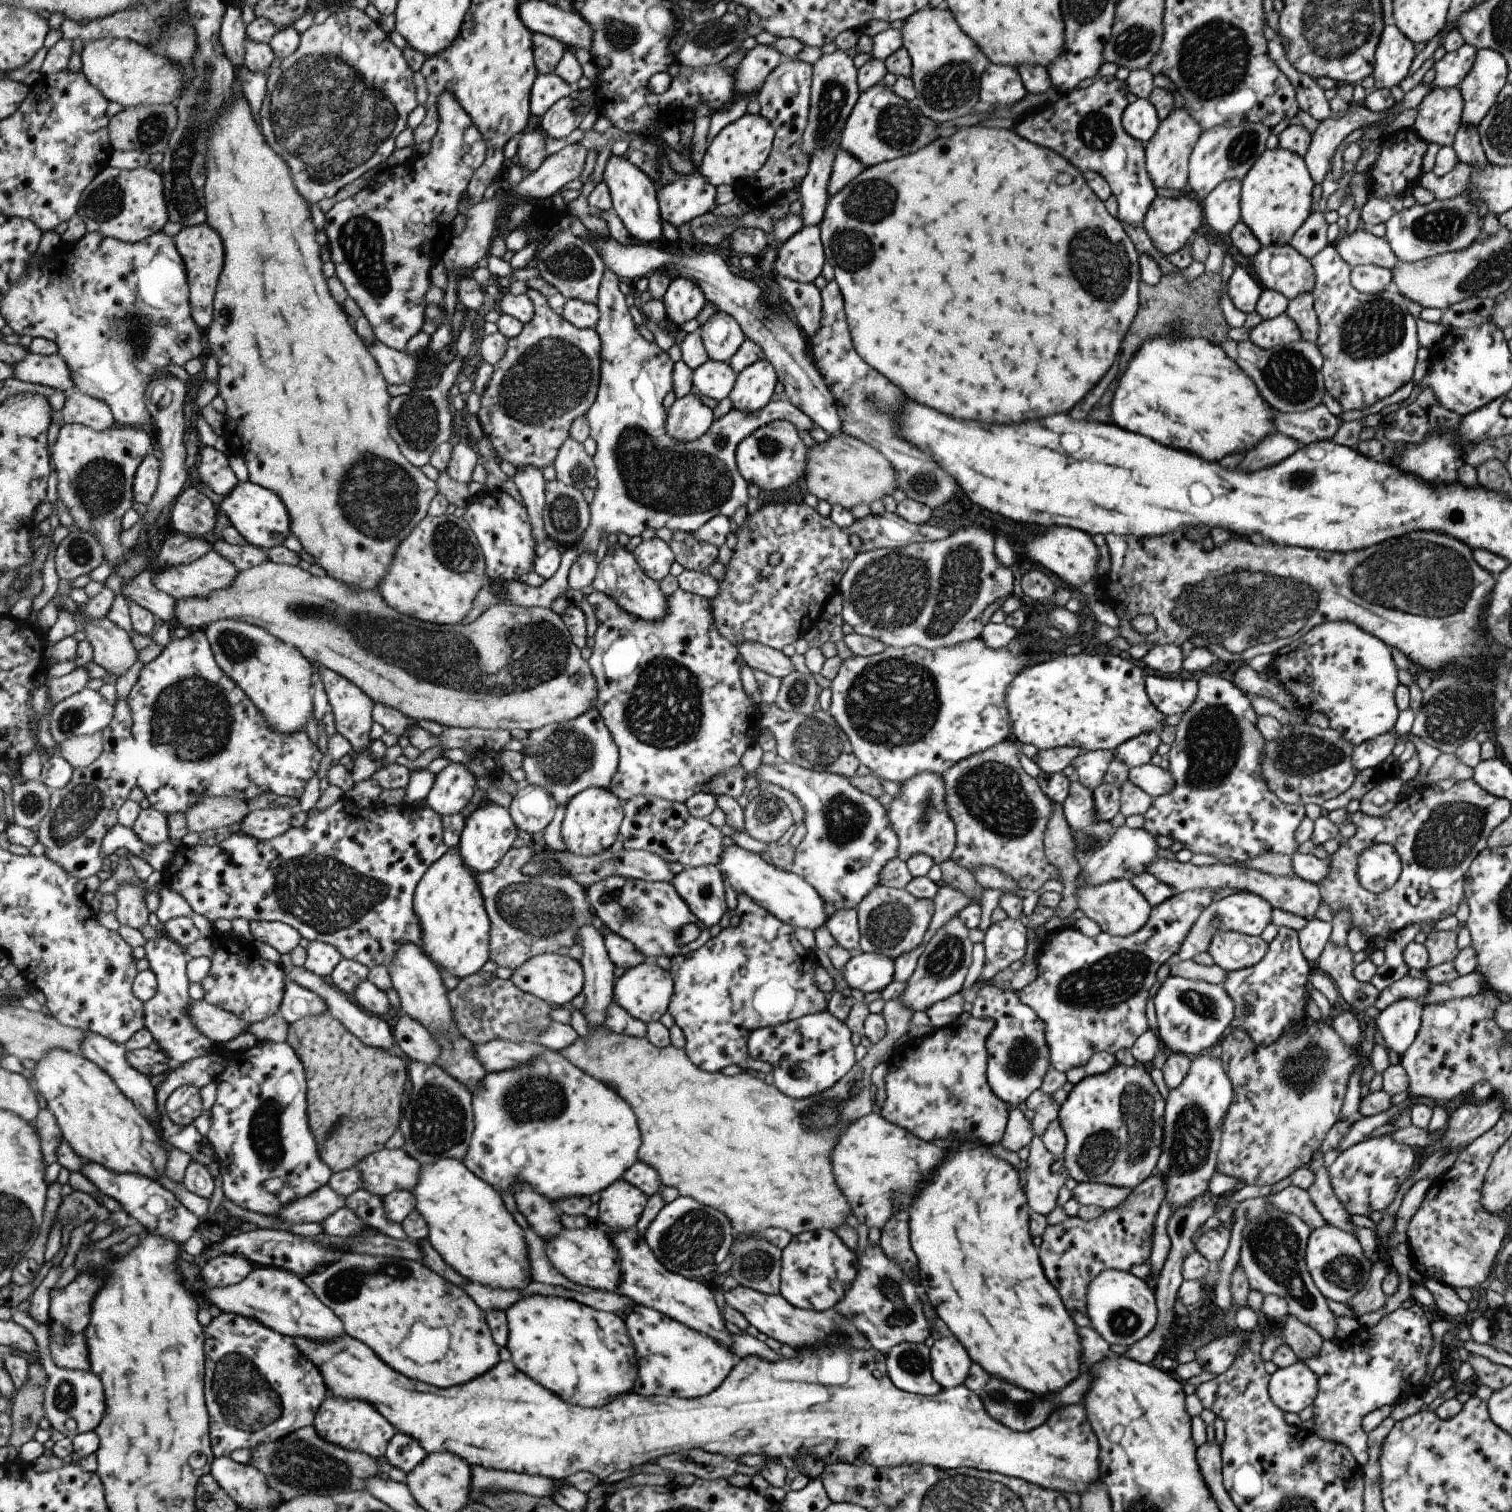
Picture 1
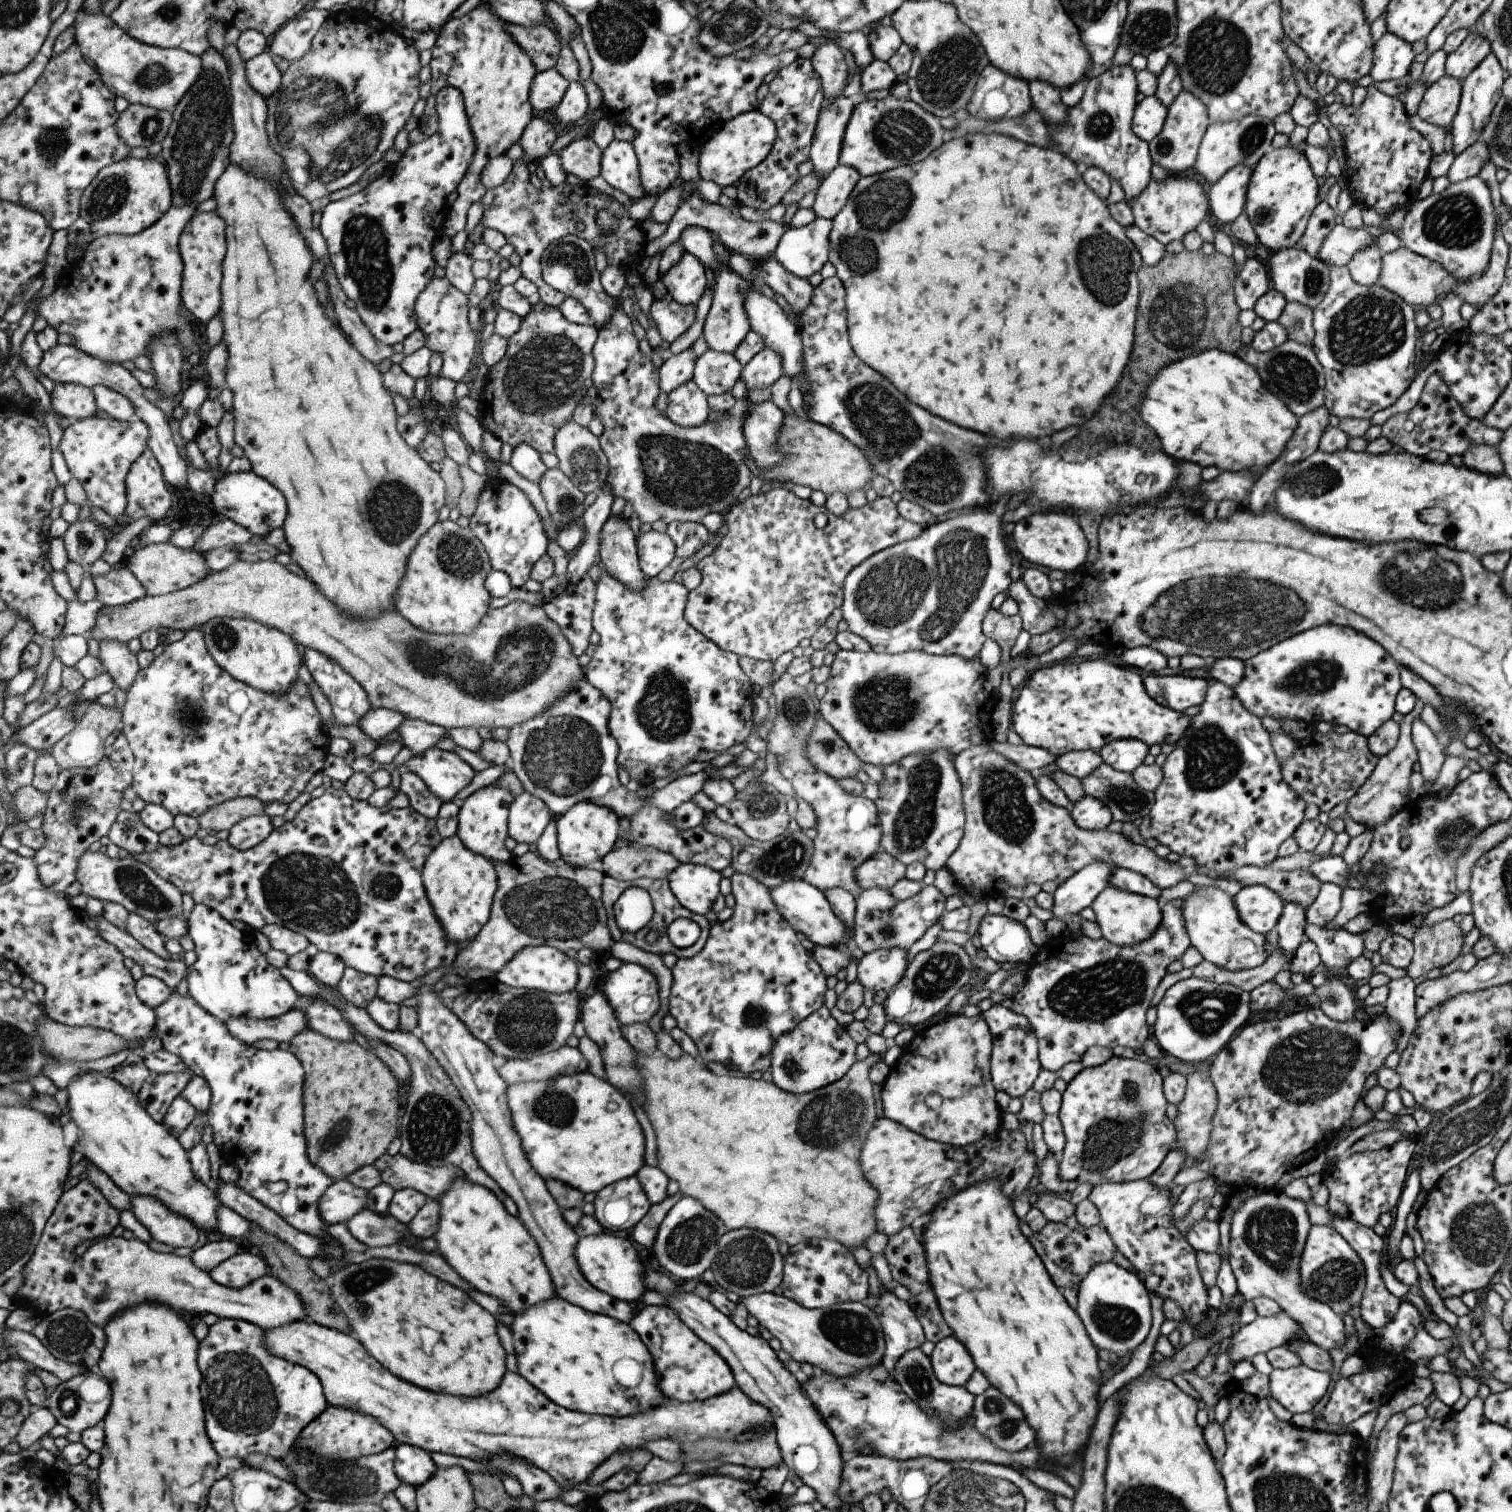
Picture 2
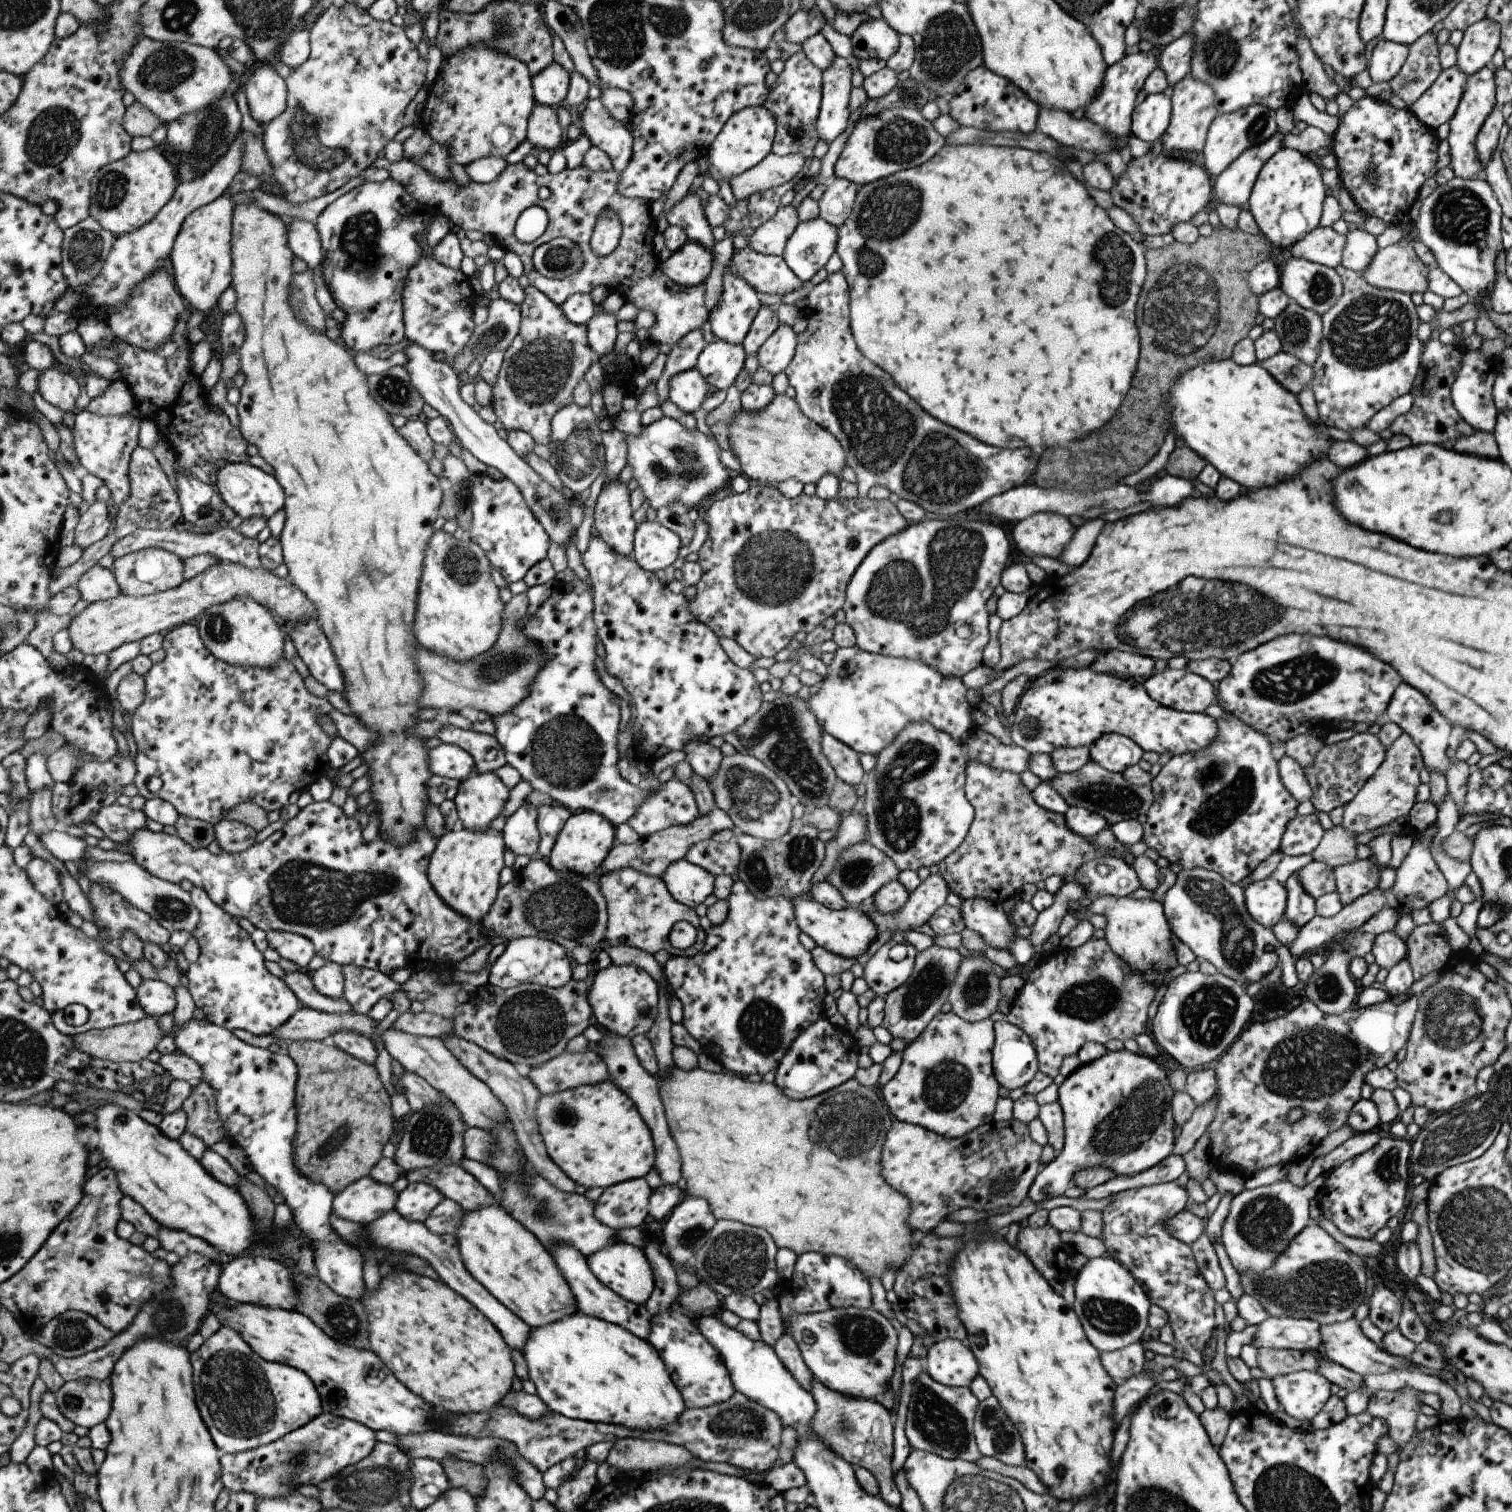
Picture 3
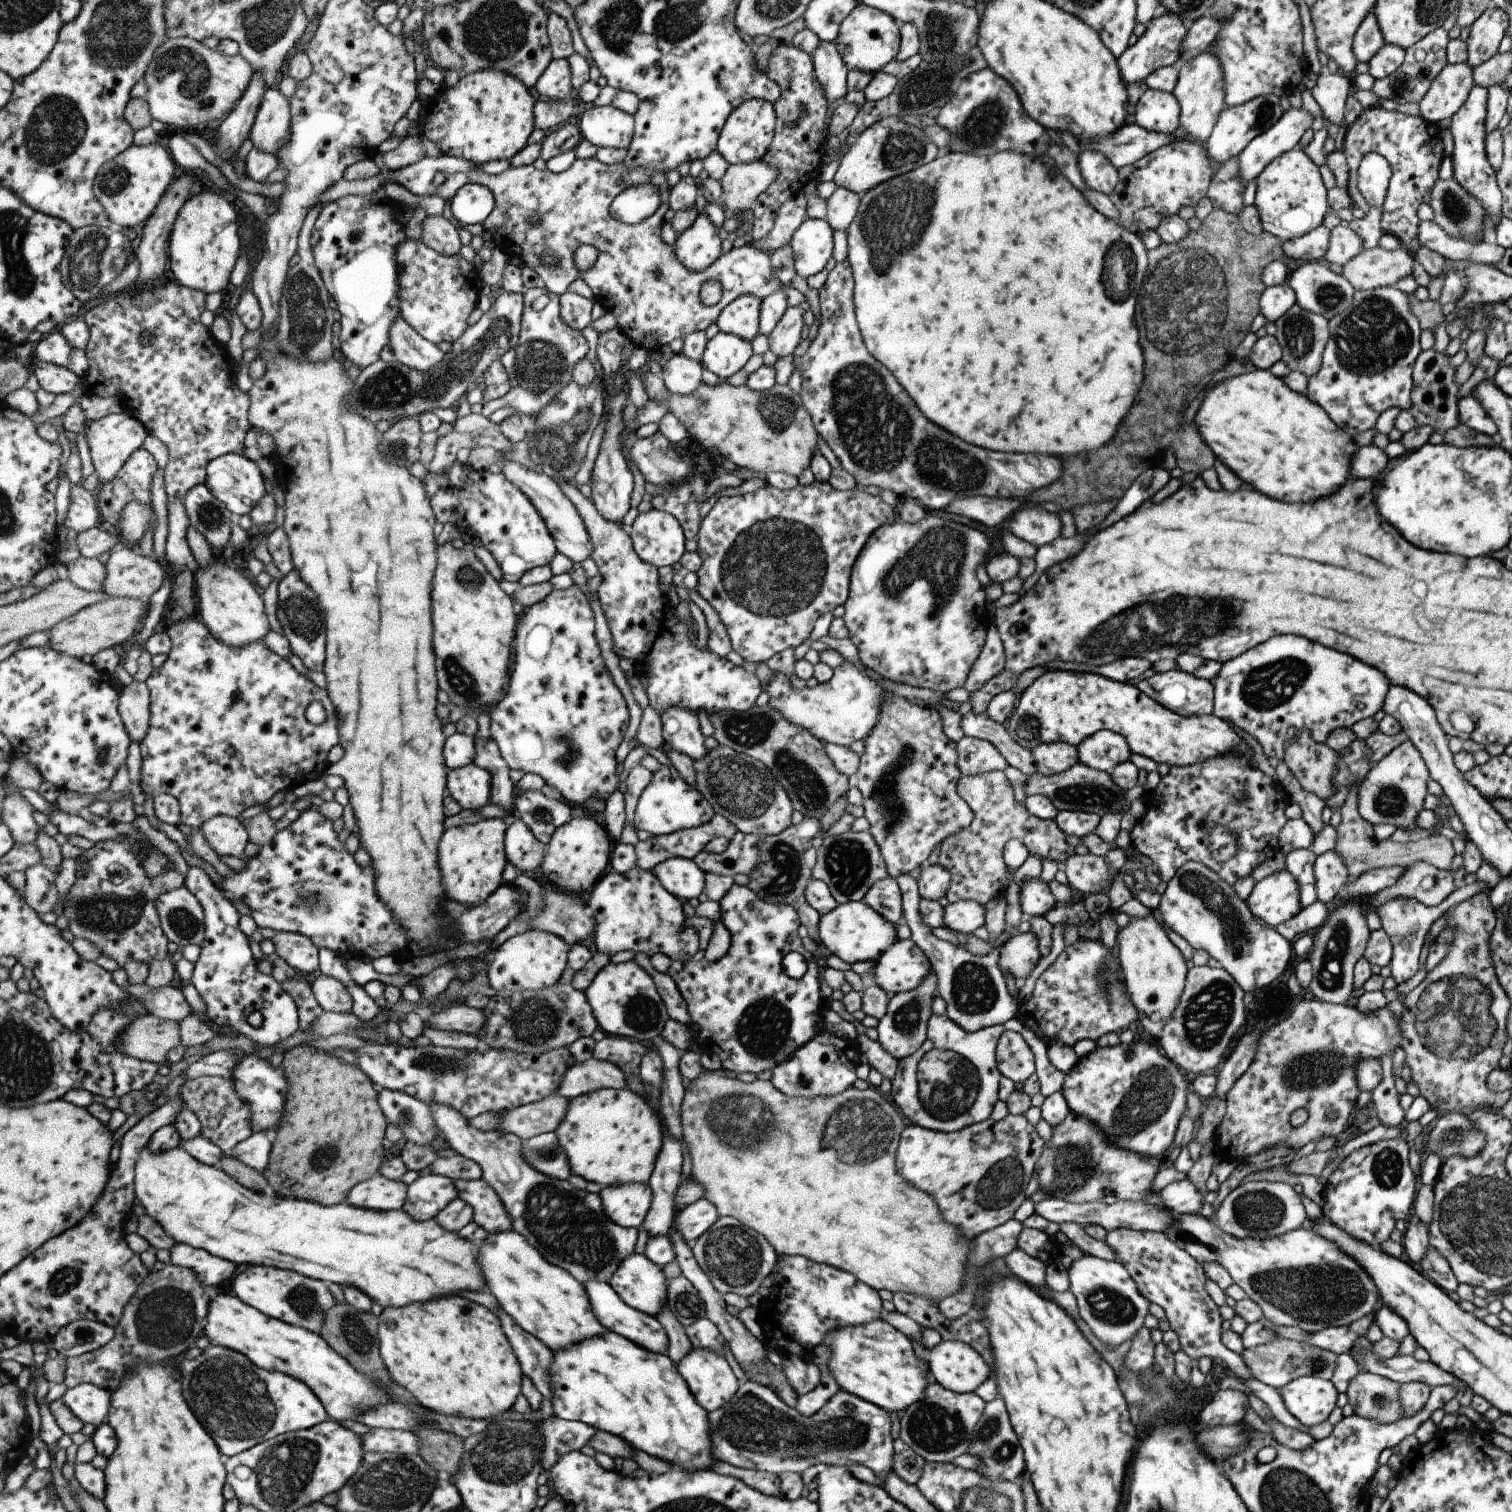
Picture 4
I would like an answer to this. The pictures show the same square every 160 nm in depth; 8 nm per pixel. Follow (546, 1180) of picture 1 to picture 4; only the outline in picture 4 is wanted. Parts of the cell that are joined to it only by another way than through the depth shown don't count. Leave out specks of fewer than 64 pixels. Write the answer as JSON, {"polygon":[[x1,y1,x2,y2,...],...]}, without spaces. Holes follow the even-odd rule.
{"polygon":[[603,1089,575,1097,570,1102,568,1115,556,1130,560,1143,565,1148,574,1174,586,1181,597,1182,605,1187,623,1183,645,1183,655,1170,663,1146,665,1130,662,1128,661,1116,644,1097,629,1089]]}

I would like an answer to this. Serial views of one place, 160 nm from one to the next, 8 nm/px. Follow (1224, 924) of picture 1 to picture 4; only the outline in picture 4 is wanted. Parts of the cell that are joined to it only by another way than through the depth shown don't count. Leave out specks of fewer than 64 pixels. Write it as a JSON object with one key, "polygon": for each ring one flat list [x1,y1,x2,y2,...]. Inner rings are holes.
{"polygon":[[1284,867,1254,884,1245,903,1253,916,1274,927,1300,911,1299,899,1299,883]]}

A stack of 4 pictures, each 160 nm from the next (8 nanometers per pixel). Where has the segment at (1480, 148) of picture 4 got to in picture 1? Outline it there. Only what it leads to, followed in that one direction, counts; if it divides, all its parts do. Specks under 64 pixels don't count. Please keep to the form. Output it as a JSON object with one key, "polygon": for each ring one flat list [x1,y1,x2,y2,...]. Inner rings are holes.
{"polygon":[[1477,49,1474,63,1457,85,1463,106,1460,124,1476,127,1503,88,1508,70,1506,62,1493,49]]}

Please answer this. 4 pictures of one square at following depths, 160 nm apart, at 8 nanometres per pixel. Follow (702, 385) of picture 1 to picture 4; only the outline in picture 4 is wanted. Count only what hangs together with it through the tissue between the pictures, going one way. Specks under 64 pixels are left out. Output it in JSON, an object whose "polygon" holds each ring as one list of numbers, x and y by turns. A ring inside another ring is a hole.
{"polygon":[[718,331,711,337,702,352,701,366,719,379,728,379,749,360,751,343,747,339]]}

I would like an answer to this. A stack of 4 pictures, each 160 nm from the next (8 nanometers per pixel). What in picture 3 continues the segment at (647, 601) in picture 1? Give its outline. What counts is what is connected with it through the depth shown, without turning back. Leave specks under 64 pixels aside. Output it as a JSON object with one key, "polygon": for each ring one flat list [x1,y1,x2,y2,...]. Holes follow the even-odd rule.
{"polygon":[[613,479,600,491,595,505,593,534,605,539,617,554,631,557,635,522,631,520,627,485]]}

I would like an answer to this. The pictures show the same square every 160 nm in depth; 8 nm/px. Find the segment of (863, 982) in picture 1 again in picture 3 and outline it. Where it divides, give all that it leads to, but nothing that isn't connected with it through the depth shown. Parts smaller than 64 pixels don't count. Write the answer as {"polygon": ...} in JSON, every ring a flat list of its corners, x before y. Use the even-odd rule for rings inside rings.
{"polygon":[[881,941,880,947,862,964,863,980,875,995,882,998,909,978,914,965,916,951,911,944,901,941,905,950,905,956,901,960,889,958,889,950,893,946,895,942]]}

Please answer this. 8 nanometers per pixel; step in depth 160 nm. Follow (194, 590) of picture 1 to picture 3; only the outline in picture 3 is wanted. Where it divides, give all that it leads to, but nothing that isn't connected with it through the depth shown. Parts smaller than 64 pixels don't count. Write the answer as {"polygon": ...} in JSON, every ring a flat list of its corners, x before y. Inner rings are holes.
{"polygon":[[159,547,126,554,121,558,114,559,113,564,113,572,124,595,144,597,181,586,185,581,185,560,176,553]]}

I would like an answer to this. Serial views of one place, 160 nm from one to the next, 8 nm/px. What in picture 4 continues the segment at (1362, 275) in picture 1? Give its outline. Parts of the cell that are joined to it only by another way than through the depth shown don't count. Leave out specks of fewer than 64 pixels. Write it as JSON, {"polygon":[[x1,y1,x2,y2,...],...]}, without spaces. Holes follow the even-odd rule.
{"polygon":[[1336,225,1329,231,1327,248,1323,258,1337,266,1352,259,1362,248,1361,239,1349,228]]}

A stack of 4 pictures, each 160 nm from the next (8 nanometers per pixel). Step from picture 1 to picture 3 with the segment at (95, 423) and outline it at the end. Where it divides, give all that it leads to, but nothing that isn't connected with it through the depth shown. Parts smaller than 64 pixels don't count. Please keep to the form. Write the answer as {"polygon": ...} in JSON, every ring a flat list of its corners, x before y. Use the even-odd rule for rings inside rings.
{"polygon":[[61,369,39,371,39,392,44,400,58,406,64,412,76,412,81,405,84,407,86,395,81,384]]}

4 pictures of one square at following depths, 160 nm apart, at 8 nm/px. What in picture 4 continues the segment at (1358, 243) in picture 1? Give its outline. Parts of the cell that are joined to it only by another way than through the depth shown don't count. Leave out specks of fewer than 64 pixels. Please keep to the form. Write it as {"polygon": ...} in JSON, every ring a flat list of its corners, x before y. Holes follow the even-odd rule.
{"polygon":[[1321,224,1299,238,1282,241,1282,252,1293,260,1300,258,1305,263,1308,260,1317,260,1324,255,1327,248,1329,231]]}

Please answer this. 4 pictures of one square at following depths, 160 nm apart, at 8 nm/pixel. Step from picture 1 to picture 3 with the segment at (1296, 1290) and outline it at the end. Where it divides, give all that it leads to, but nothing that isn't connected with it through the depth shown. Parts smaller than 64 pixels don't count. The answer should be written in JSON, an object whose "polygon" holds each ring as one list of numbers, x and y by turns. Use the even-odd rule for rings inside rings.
{"polygon":[[1325,1173,1300,1187,1287,1180,1277,1181,1254,1189,1243,1189,1232,1197,1221,1224,1220,1243,1238,1274,1245,1271,1261,1274,1272,1267,1275,1257,1286,1249,1287,1243,1309,1224,1309,1200,1325,1185,1324,1180],[1355,1319,1340,1323,1331,1323,1329,1325,1319,1325,1321,1333,1321,1352,1320,1356,1329,1360,1331,1363,1337,1363,1350,1371,1356,1372,1362,1376,1382,1375,1391,1371,1405,1371,1410,1373,1418,1372,1418,1366,1412,1363,1409,1358,1399,1355,1392,1355,1379,1348,1373,1341,1370,1341,1361,1330,1361,1327,1355,1322]]}

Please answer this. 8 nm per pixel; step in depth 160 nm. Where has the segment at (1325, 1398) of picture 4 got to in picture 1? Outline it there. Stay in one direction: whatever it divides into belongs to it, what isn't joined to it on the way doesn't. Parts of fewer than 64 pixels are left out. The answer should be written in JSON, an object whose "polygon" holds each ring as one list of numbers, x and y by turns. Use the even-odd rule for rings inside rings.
{"polygon":[[1297,1360,1289,1366,1276,1368,1268,1380,1271,1402,1284,1413,1297,1413,1316,1397,1317,1375]]}

